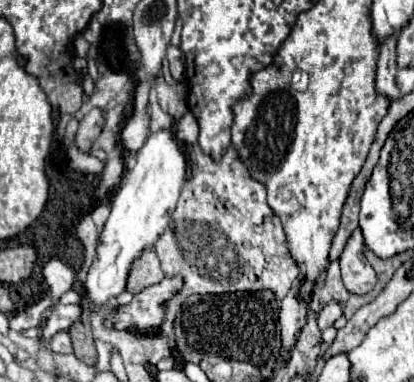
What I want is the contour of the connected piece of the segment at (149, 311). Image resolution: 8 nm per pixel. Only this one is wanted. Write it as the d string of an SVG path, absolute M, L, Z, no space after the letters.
M181 275L163 277L163 281L159 281L157 285L145 287L143 291L135 293L131 303L111 309L105 319L105 327L143 331L143 335L151 335L151 331L157 331L163 325L167 311L165 303L179 293L179 287L183 287Z

